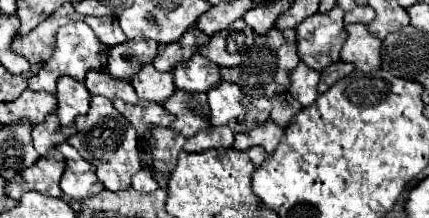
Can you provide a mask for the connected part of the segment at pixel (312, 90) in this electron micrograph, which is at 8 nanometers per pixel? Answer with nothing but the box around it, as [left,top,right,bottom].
[290,62,320,106]

